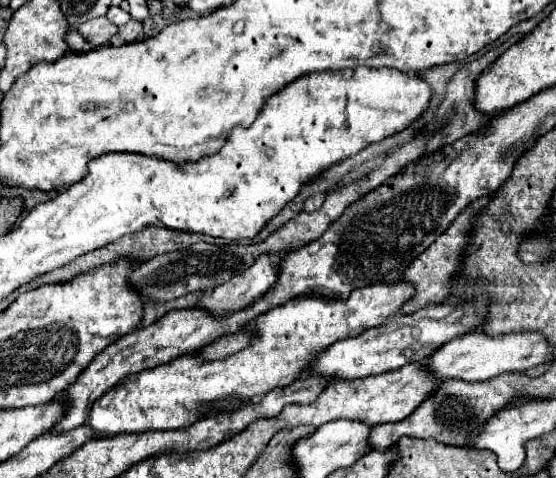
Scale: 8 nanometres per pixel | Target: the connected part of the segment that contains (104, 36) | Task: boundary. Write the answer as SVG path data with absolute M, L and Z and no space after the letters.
M103 16L103 18L91 18L91 20L87 20L85 24L81 24L77 30L79 30L79 34L81 34L87 42L91 42L95 48L109 44L111 36L117 34L117 26L111 24L105 16Z

